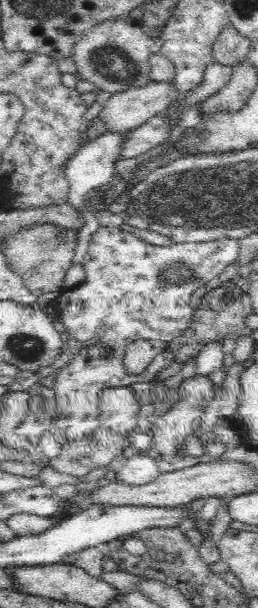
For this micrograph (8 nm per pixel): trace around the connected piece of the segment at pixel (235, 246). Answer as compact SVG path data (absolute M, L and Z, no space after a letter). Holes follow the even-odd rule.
M100 226L97 232L93 234L89 243L87 254L83 258L83 266L85 266L85 273L87 274L87 277L85 277L83 283L62 292L55 299L55 304L57 306L56 314L58 315L59 321L61 321L61 324L65 328L66 336L73 338L75 342L79 342L83 345L81 345L81 349L76 351L75 357L73 357L73 359L71 359L71 361L69 361L65 367L59 367L59 369L53 370L55 381L53 381L53 387L51 387L51 390L53 390L55 396L50 404L50 410L55 416L53 421L53 430L61 431L63 438L65 438L67 443L78 441L86 434L91 433L91 431L93 431L97 426L99 426L99 391L103 391L103 389L111 387L130 388L132 384L137 382L150 383L157 373L161 373L161 371L167 369L171 361L174 361L175 359L175 355L173 355L169 349L169 343L183 335L183 331L187 330L187 327L189 327L189 322L191 321L191 317L193 317L194 312L189 305L191 300L190 294L209 280L216 282L219 273L225 271L225 267L229 267L231 263L236 263L239 252L240 245L238 239L229 239L228 237L211 240L210 242L174 243L172 246L159 246L145 242L145 240L142 240L131 232L121 231L115 226ZM138 340L161 341L163 344L167 345L167 347L163 349L159 355L155 355L155 359L153 359L153 361L151 361L151 363L145 367L145 371L141 371L141 373L137 373L137 375L132 375L131 373L128 373L127 369L124 367L124 360L128 346L133 343L133 341Z

